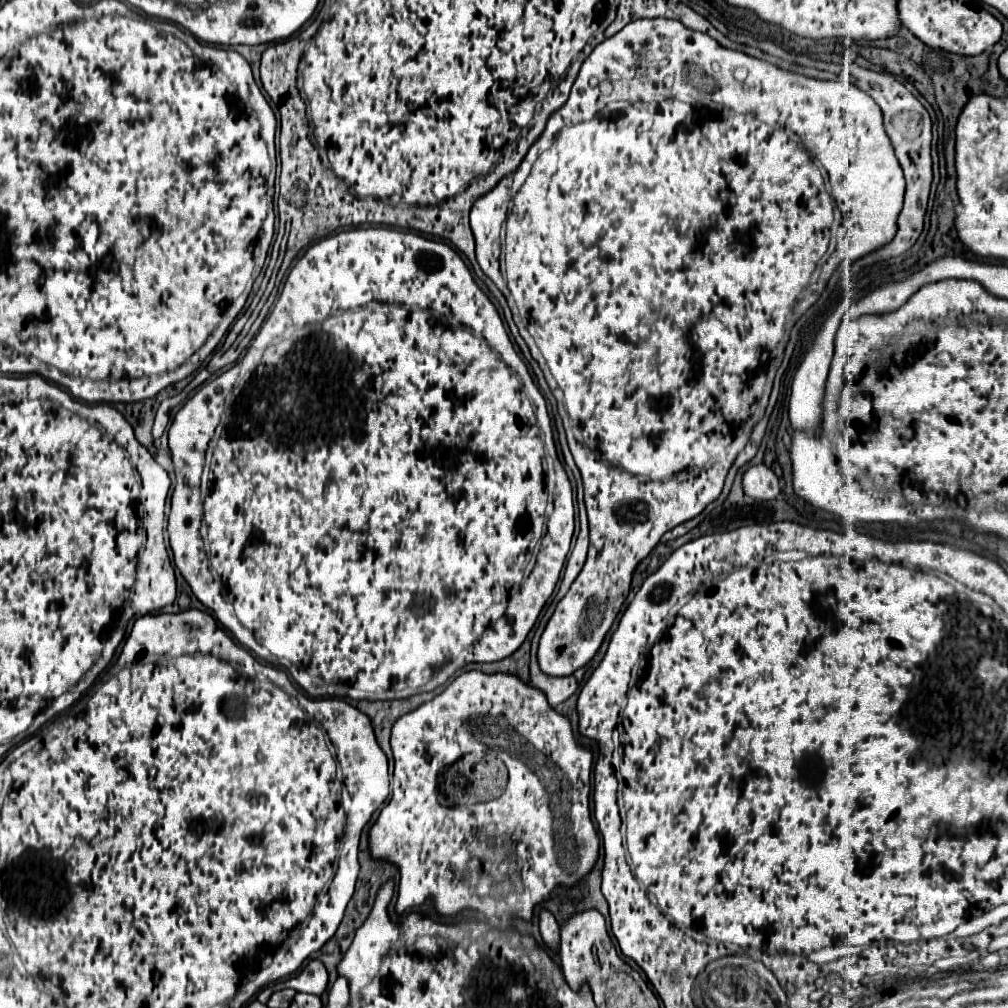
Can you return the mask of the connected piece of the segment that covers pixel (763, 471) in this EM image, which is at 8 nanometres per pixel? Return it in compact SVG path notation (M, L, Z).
M765 464L751 466L743 474L743 488L745 488L745 494L749 494L757 500L773 500L781 494L779 478Z

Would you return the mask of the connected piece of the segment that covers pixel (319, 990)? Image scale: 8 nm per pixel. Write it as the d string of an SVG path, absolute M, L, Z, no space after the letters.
M311 960L297 976L287 978L287 980L281 980L281 982L275 982L275 984L267 986L265 990L261 990L257 994L257 1000L261 1000L263 1004L267 1004L269 1002L269 996L273 992L281 990L281 988L293 988L297 992L307 992L307 994L321 996L327 990L327 984L329 984L327 968L323 966L321 960Z

